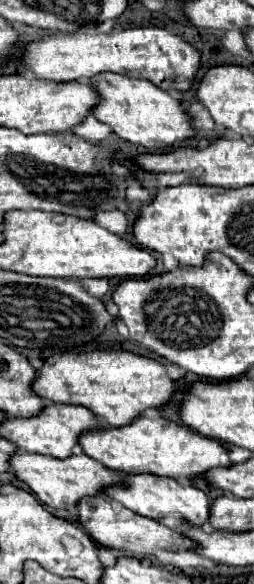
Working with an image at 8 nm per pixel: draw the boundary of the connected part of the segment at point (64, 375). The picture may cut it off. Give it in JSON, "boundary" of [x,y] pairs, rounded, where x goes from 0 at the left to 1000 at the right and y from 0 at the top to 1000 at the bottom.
{"boundary":[[[252,601],[165,618],[126,652],[126,670],[157,676],[181,690],[276,690],[323,693],[409,721],[409,731],[504,728],[528,714],[559,711],[575,700],[622,700],[701,663],[661,646],[638,622],[598,611],[528,608],[512,601]]]}

